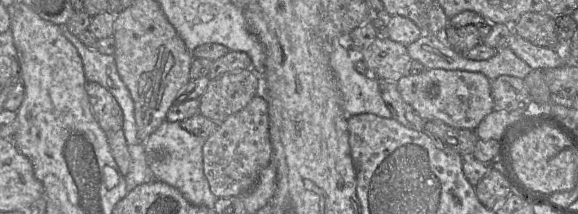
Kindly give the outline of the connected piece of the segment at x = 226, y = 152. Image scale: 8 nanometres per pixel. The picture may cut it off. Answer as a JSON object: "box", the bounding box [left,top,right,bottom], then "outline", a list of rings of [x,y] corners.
{"box":[203,93,272,198],"outline":[[[262,93],[256,95],[250,103],[239,112],[218,123],[215,131],[203,145],[204,175],[209,182],[211,192],[217,198],[242,197],[254,186],[261,171],[272,162],[272,144],[269,133],[268,102]]]}

